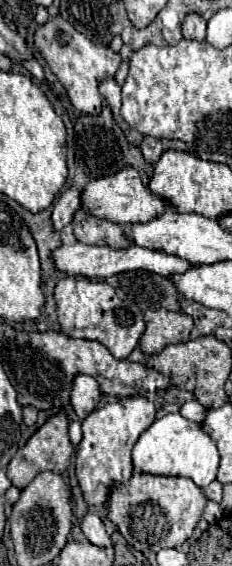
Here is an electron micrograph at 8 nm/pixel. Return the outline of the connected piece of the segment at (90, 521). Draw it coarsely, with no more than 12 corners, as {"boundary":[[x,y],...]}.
{"boundary":[[95,513],[81,521],[83,535],[97,547],[109,547],[111,537]]}

